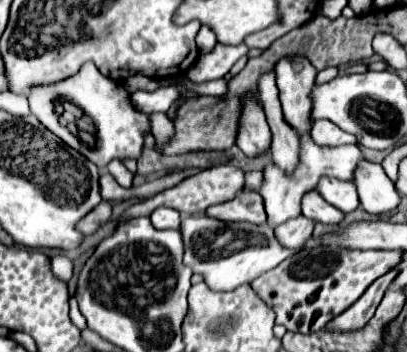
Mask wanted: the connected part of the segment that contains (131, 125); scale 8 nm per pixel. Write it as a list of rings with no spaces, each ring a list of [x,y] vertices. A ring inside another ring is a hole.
[[[85,62],[75,76],[71,76],[69,80],[63,80],[61,84],[33,88],[33,92],[29,92],[29,106],[31,106],[31,112],[39,118],[39,122],[47,130],[57,134],[73,150],[81,152],[99,170],[105,170],[111,160],[121,160],[121,162],[129,160],[129,158],[139,160],[141,152],[143,152],[143,144],[145,144],[145,134],[151,132],[151,118],[143,112],[137,112],[131,104],[129,92],[121,84],[113,84],[109,78],[105,78],[93,62]],[[59,100],[67,100],[67,102],[79,106],[85,112],[85,116],[91,118],[91,122],[95,126],[93,144],[89,144],[89,146],[83,144],[77,136],[73,136],[65,126],[59,124],[59,114],[55,112],[55,102],[59,102]]]

